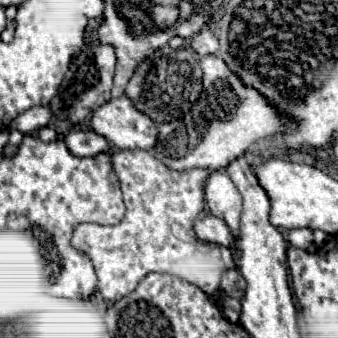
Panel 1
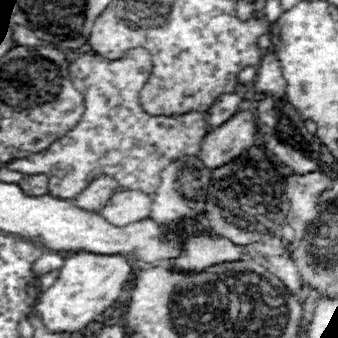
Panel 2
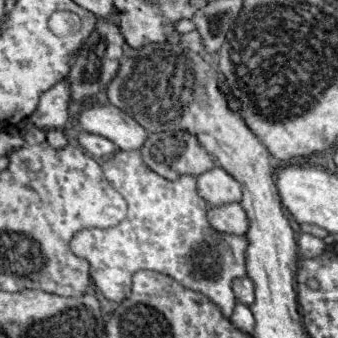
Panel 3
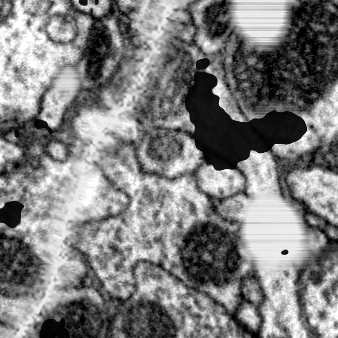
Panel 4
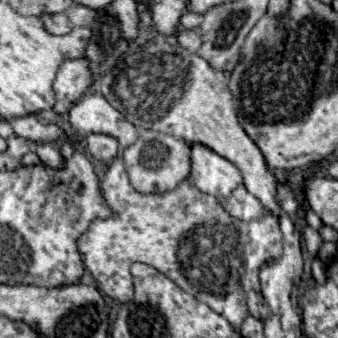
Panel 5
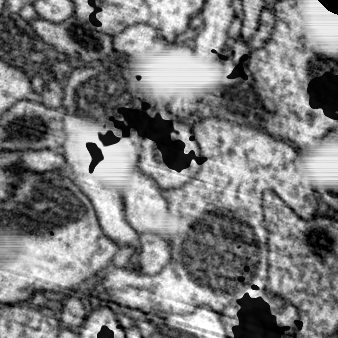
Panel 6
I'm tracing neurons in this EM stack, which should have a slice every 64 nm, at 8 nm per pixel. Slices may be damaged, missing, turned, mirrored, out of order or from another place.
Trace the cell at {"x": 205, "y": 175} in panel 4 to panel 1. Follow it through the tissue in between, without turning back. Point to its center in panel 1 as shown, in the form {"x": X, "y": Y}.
{"x": 224, "y": 200}

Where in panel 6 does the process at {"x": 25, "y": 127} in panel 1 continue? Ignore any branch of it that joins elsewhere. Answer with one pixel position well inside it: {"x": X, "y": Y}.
{"x": 143, "y": 43}

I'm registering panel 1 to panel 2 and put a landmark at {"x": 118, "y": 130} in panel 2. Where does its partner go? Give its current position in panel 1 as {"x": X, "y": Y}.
{"x": 154, "y": 231}

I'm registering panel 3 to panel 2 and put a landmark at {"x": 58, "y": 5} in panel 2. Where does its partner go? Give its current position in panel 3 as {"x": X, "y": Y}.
{"x": 64, "y": 337}

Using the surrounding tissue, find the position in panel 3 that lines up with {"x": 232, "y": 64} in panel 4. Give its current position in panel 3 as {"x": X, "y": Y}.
{"x": 230, "y": 69}

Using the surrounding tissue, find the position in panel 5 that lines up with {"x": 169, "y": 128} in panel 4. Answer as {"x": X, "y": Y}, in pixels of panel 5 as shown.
{"x": 162, "y": 130}

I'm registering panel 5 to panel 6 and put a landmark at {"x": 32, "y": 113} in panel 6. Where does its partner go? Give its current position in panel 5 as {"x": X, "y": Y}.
{"x": 211, "y": 32}

